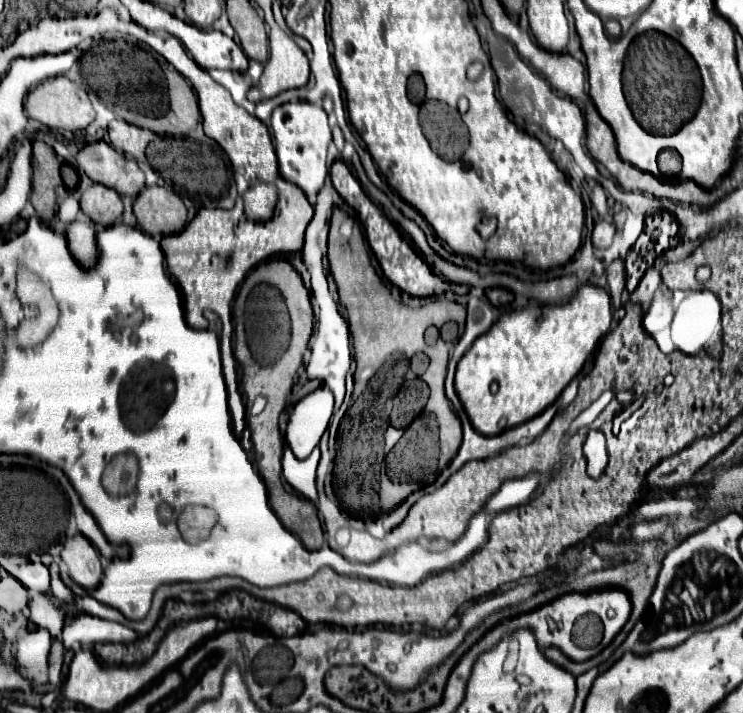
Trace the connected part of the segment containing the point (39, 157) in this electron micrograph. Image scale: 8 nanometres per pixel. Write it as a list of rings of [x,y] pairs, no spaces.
[[[37,141],[33,145],[33,191],[31,191],[31,203],[41,217],[41,221],[49,223],[55,215],[55,183],[61,183],[59,175],[59,159],[55,151],[45,145],[43,141]]]

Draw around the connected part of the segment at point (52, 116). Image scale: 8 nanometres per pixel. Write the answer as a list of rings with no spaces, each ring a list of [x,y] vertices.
[[[53,77],[47,79],[45,83],[41,83],[37,89],[33,89],[27,95],[27,103],[25,109],[29,113],[31,119],[47,125],[49,129],[67,129],[67,131],[79,131],[85,129],[93,119],[95,119],[95,111],[87,99],[87,95],[77,91],[77,85],[73,81],[69,81],[67,77]]]

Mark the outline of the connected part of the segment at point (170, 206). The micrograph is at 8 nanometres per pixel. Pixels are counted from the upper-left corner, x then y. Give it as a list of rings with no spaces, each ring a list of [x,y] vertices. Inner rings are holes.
[[[145,187],[135,199],[133,213],[145,233],[173,235],[187,225],[187,209],[171,187]]]

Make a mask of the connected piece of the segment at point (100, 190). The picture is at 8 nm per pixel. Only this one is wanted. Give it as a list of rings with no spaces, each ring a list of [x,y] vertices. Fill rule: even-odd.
[[[95,183],[83,193],[81,211],[85,215],[89,215],[93,223],[109,227],[109,225],[115,225],[121,219],[123,201],[113,189]]]

